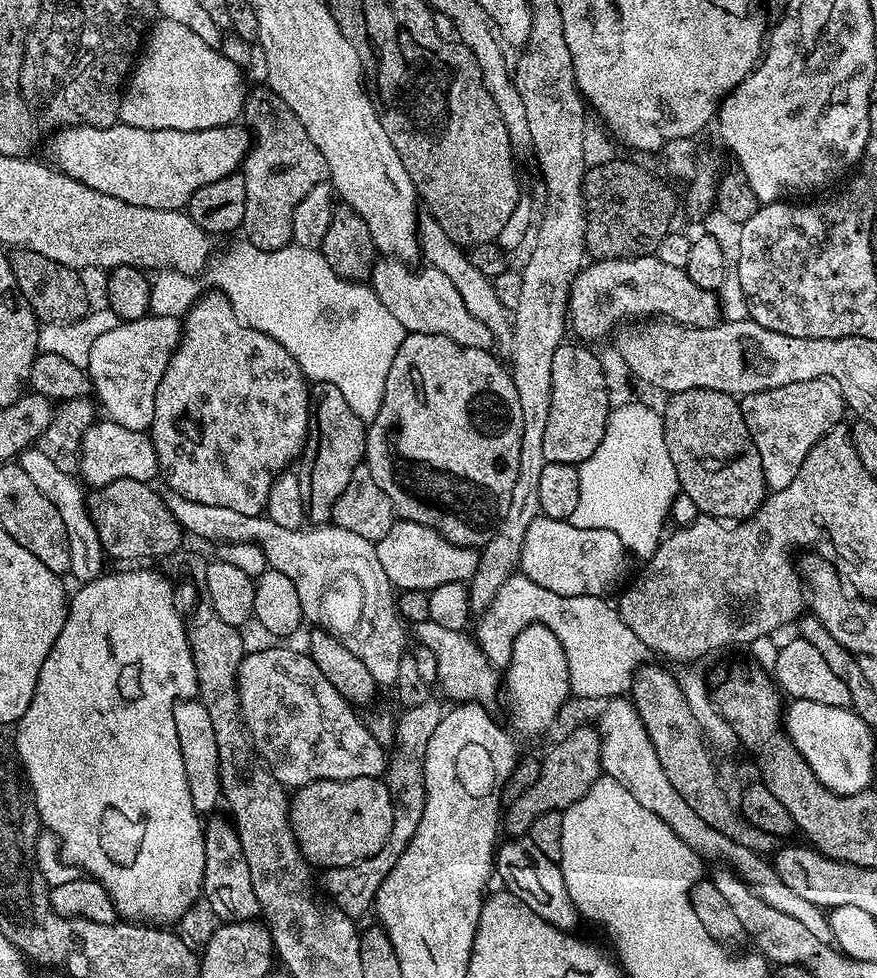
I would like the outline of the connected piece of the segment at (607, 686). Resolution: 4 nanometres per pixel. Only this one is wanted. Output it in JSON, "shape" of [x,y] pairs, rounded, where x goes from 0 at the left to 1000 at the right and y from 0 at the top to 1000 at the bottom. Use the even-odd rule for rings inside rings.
{"shape":[[[586,587],[563,607],[563,616],[546,631],[547,639],[540,645],[540,653],[546,658],[554,673],[568,685],[578,684],[584,678],[584,666],[586,656],[595,644],[605,638],[620,638],[632,648],[636,648],[636,656],[645,665],[645,677],[648,678],[648,688],[650,689],[650,708],[653,713],[667,712],[670,716],[680,716],[683,712],[688,714],[710,713],[719,704],[721,696],[727,684],[735,678],[734,675],[741,670],[739,660],[732,657],[727,648],[709,636],[706,625],[701,621],[693,619],[692,612],[683,609],[642,609],[632,607],[632,603],[623,603],[609,595],[604,595],[596,587]]]}

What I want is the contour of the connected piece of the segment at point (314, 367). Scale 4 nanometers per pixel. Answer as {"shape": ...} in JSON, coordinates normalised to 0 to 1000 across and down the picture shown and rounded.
{"shape":[[[275,247],[269,249],[255,263],[251,266],[251,271],[246,275],[243,273],[242,286],[247,290],[250,298],[259,303],[260,308],[265,311],[265,315],[273,321],[274,326],[278,328],[283,334],[294,337],[299,342],[303,342],[308,346],[312,346],[325,358],[334,364],[340,370],[342,377],[347,379],[348,385],[356,391],[376,391],[381,395],[385,395],[385,399],[390,399],[390,403],[395,403],[395,411],[399,411],[399,419],[404,419],[404,423],[408,423],[408,427],[413,427],[416,431],[423,431],[431,423],[431,419],[438,410],[438,400],[440,399],[440,382],[445,382],[445,370],[449,370],[449,362],[454,362],[454,354],[458,354],[463,338],[455,331],[453,325],[445,321],[445,317],[432,308],[424,294],[415,288],[403,288],[392,286],[385,280],[381,280],[381,276],[376,276],[376,268],[372,268],[372,264],[359,254],[342,254],[339,249],[332,248],[326,254],[318,254],[311,258],[301,258],[296,254],[291,254],[288,249]]]}

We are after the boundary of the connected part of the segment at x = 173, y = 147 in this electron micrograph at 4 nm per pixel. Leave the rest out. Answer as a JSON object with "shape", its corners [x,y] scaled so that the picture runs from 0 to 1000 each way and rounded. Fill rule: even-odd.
{"shape":[[[133,125],[123,131],[70,131],[62,142],[59,155],[64,158],[63,171],[80,182],[92,184],[116,198],[139,202],[139,207],[195,217],[209,214],[216,202],[230,194],[230,190],[239,190],[239,186],[249,186],[249,182],[266,179],[283,161],[285,150],[284,132],[274,125],[254,127],[239,133],[166,133]]]}

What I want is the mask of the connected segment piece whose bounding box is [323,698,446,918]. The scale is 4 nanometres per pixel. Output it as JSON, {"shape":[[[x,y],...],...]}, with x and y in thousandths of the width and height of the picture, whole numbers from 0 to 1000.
{"shape":[[[489,714],[471,724],[461,724],[457,732],[450,733],[452,755],[449,768],[440,777],[440,801],[445,812],[449,815],[449,845],[445,849],[442,866],[431,869],[422,877],[413,881],[404,881],[399,885],[376,888],[368,893],[369,908],[380,916],[382,927],[395,937],[410,939],[415,931],[423,929],[431,914],[431,906],[449,890],[449,881],[458,875],[458,869],[472,857],[472,849],[477,849],[477,840],[481,840],[481,828],[486,820],[486,806],[483,804],[483,776],[486,775],[486,762],[490,759],[490,751],[499,746],[499,738],[504,738],[507,721],[502,721],[497,714]]]}

